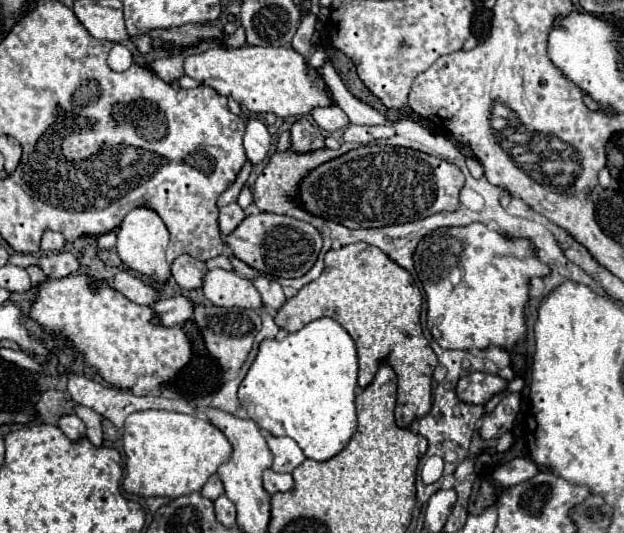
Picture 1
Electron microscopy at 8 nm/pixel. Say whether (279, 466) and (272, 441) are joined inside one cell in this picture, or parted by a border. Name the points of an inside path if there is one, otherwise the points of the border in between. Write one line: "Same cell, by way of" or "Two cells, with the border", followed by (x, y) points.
Same cell, by way of (278, 465), (283, 457)

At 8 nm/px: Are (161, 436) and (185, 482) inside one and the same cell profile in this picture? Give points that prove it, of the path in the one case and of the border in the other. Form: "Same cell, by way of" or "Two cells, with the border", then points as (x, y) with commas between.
Same cell, by way of (174, 447)

